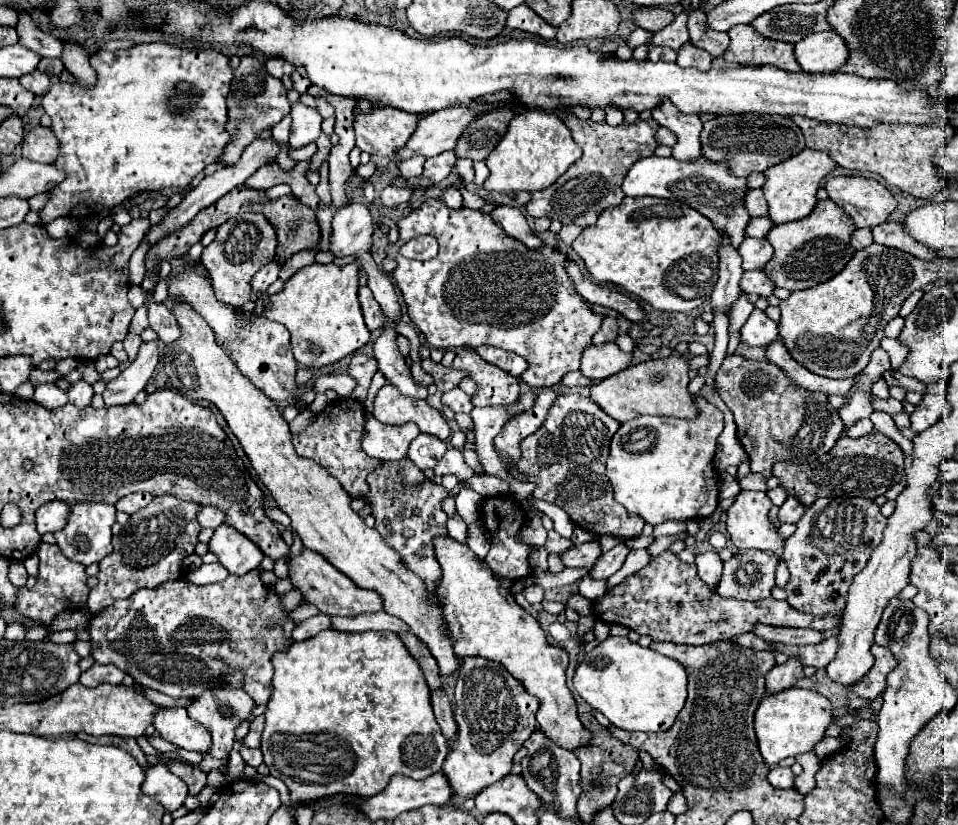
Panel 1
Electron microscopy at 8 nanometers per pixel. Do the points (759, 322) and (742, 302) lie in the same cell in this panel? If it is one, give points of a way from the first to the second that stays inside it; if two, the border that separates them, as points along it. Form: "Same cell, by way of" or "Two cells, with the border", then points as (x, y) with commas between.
Two cells, with the border (741, 342), (740, 328), (742, 328), (744, 322), (748, 320), (750, 314), (752, 313), (752, 310), (754, 310), (755, 307)

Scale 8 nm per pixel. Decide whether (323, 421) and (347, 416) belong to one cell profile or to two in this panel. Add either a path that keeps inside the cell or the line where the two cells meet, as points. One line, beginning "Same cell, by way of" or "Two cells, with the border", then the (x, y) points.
Same cell, by way of (334, 423)

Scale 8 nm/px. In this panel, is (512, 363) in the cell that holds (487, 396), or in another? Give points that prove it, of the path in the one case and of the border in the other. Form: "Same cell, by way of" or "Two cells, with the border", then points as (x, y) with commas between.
Two cells, with the border (475, 349), (480, 358), (494, 366), (498, 366), (498, 368), (505, 370), (508, 374), (520, 380)

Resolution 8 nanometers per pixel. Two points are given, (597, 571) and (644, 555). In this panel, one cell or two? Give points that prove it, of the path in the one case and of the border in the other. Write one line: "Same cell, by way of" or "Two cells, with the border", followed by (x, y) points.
Two cells, with the border (607, 579), (622, 569), (631, 550)

